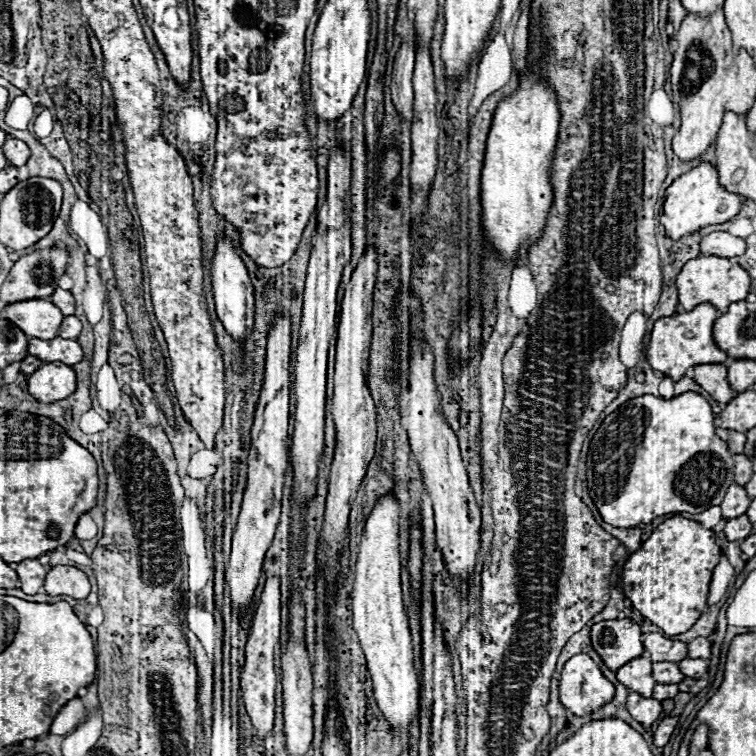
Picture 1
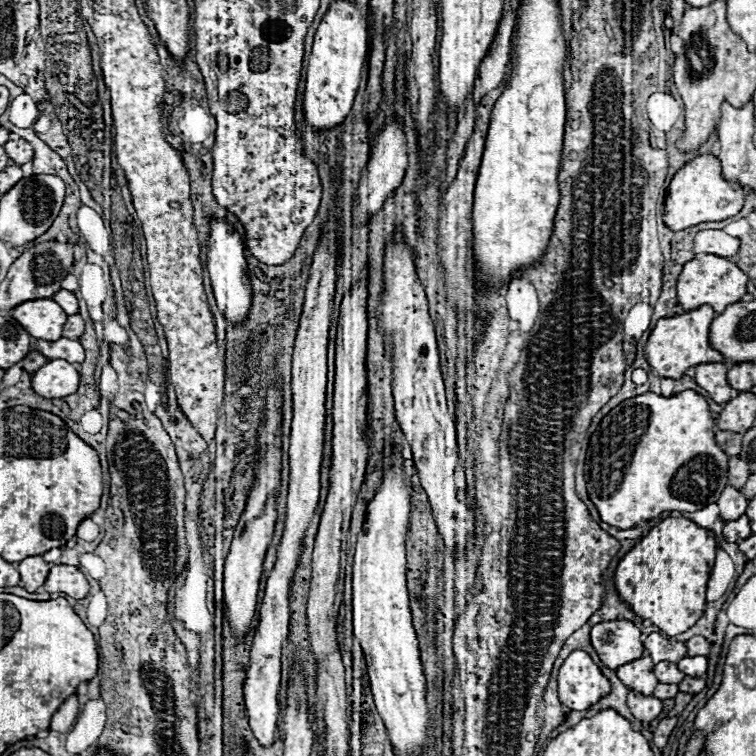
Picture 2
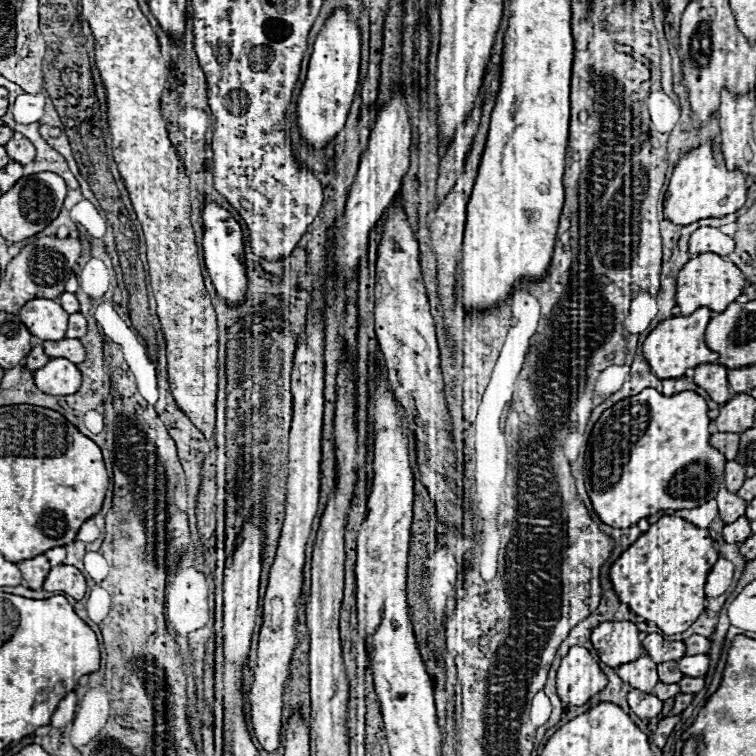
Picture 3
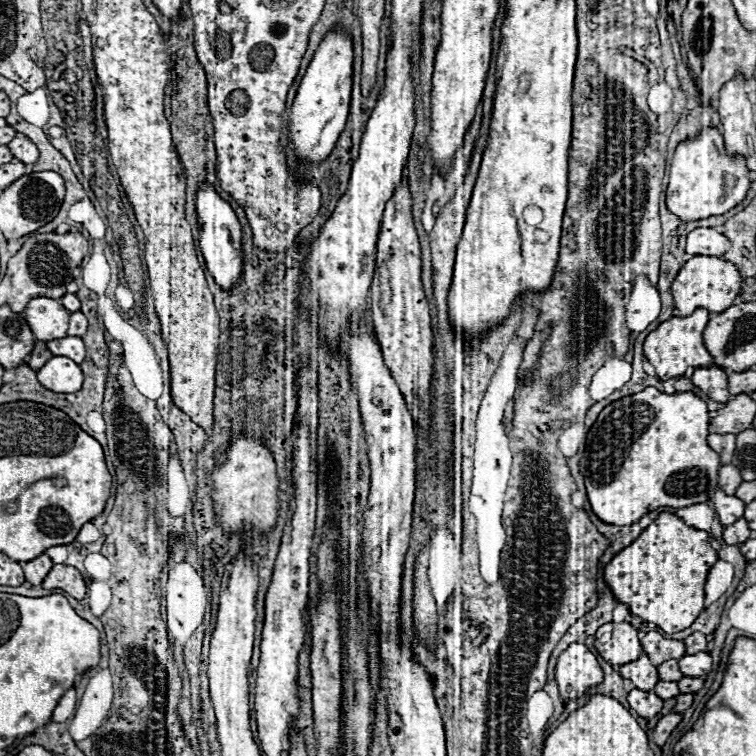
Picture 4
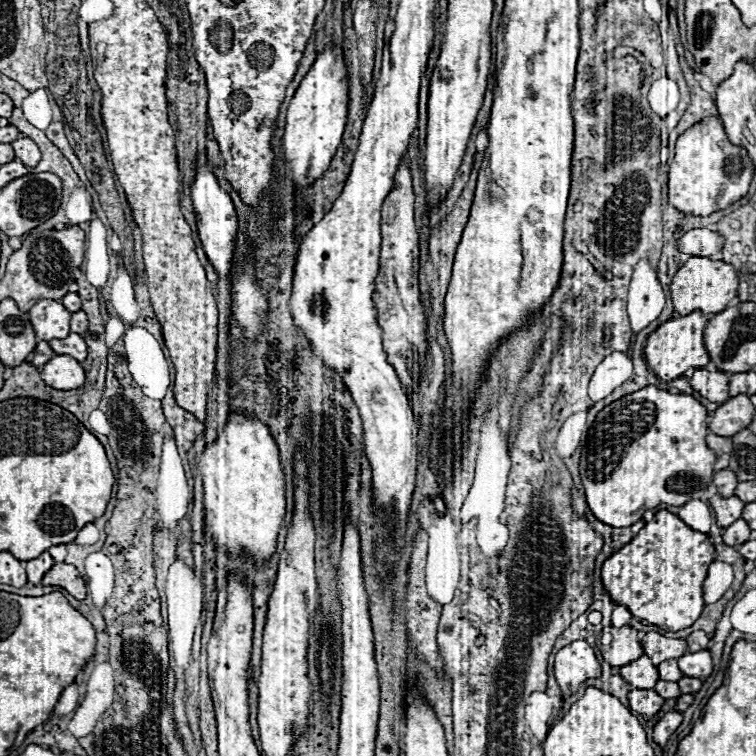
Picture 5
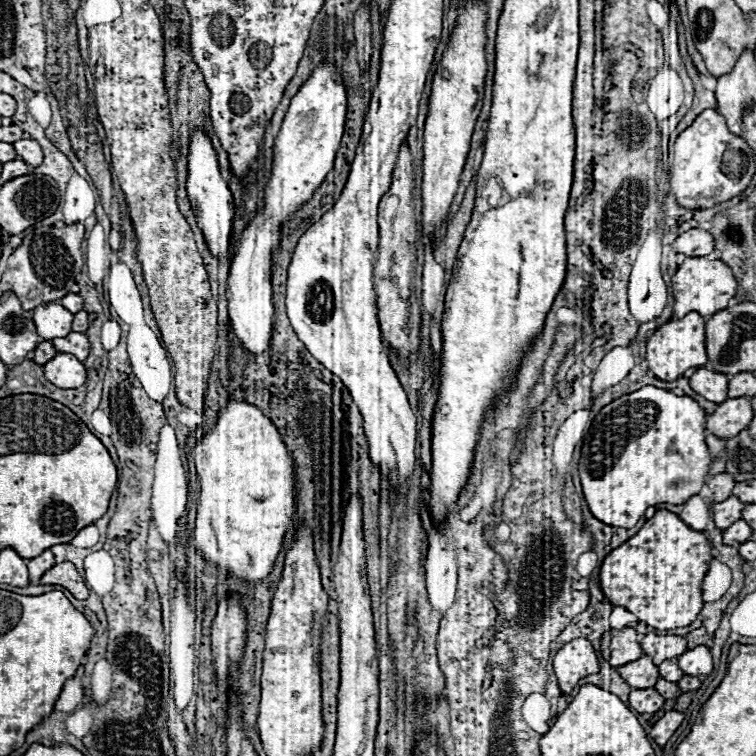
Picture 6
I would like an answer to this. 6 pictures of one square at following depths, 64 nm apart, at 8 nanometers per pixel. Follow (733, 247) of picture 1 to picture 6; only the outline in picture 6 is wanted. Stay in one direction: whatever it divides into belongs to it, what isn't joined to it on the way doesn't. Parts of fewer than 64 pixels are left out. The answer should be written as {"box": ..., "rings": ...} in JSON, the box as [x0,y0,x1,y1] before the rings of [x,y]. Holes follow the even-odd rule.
{"box":[672,228,714,256],"rings":[[[692,228],[684,234],[680,234],[674,240],[672,248],[674,248],[674,252],[686,254],[686,256],[708,256],[714,250],[714,240],[712,240],[710,232],[706,232],[702,228]]]}

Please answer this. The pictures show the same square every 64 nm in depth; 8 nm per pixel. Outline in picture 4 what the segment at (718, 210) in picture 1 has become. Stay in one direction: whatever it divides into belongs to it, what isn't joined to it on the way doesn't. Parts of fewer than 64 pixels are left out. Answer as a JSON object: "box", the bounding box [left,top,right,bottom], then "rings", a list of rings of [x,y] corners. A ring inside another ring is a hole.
{"box":[666,128,750,220],"rings":[[[704,128],[694,138],[678,144],[672,164],[670,182],[666,190],[666,206],[670,212],[680,216],[680,220],[702,220],[718,216],[740,204],[750,188],[750,170],[744,156],[730,156],[726,152],[722,134],[718,128]]]}

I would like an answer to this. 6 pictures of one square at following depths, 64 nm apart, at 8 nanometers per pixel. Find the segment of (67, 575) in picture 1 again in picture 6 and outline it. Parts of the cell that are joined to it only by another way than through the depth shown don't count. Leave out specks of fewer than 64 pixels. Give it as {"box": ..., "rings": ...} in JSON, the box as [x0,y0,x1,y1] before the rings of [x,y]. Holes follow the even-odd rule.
{"box":[40,562,90,600],"rings":[[[60,562],[54,564],[44,576],[40,578],[40,584],[60,584],[68,588],[78,600],[86,600],[90,596],[90,590],[84,584],[84,578],[78,574],[72,562]]]}

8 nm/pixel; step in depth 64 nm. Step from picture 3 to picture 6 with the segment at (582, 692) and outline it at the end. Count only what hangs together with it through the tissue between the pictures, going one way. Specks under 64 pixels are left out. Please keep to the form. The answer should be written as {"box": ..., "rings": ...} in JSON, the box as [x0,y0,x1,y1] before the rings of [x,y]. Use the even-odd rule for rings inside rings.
{"box":[554,638,598,694],"rings":[[[576,638],[564,644],[554,656],[554,672],[564,694],[570,694],[582,678],[598,672],[598,658],[590,640]]]}

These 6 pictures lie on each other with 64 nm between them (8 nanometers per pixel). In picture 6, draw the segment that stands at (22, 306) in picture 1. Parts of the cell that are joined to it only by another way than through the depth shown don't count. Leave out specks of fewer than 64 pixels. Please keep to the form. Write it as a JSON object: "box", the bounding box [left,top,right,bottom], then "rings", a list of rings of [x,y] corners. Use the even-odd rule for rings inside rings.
{"box":[34,302,74,340],"rings":[[[48,302],[34,308],[34,322],[36,322],[38,334],[44,340],[68,336],[72,332],[72,320],[74,320],[74,314],[56,302]]]}

